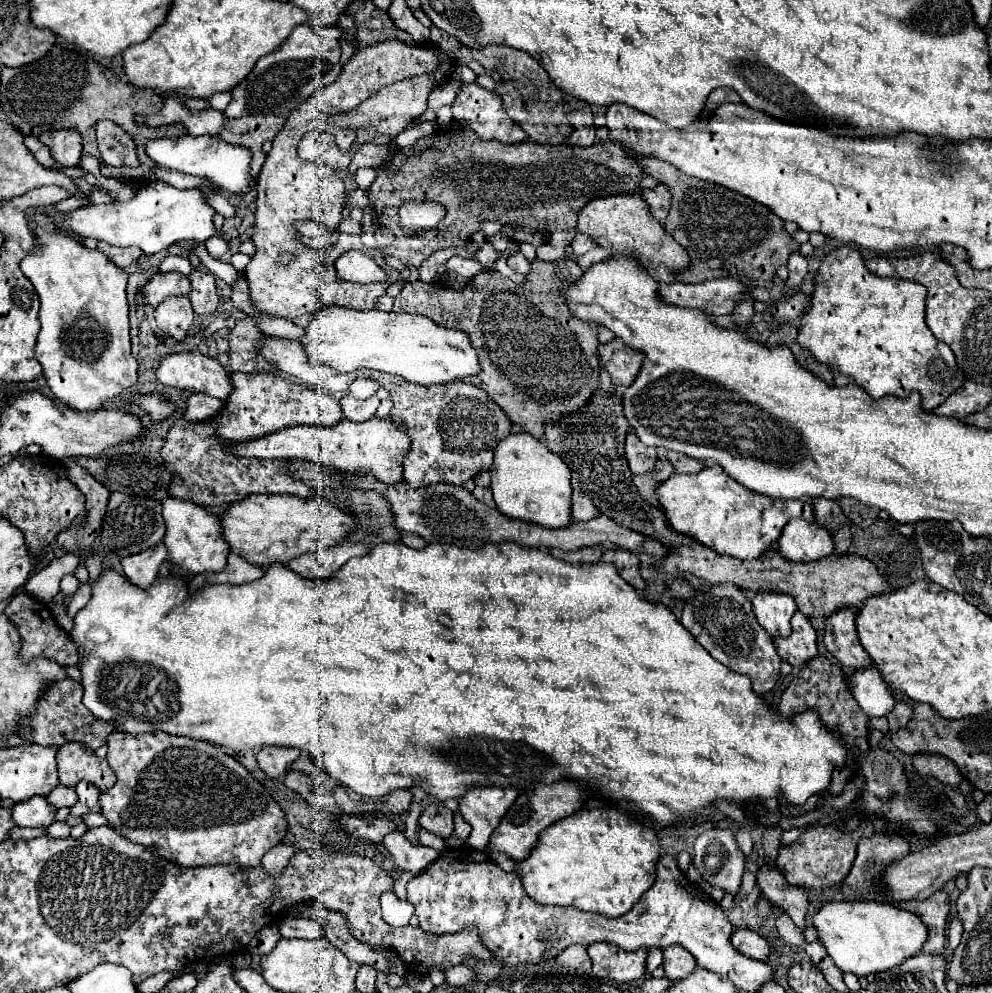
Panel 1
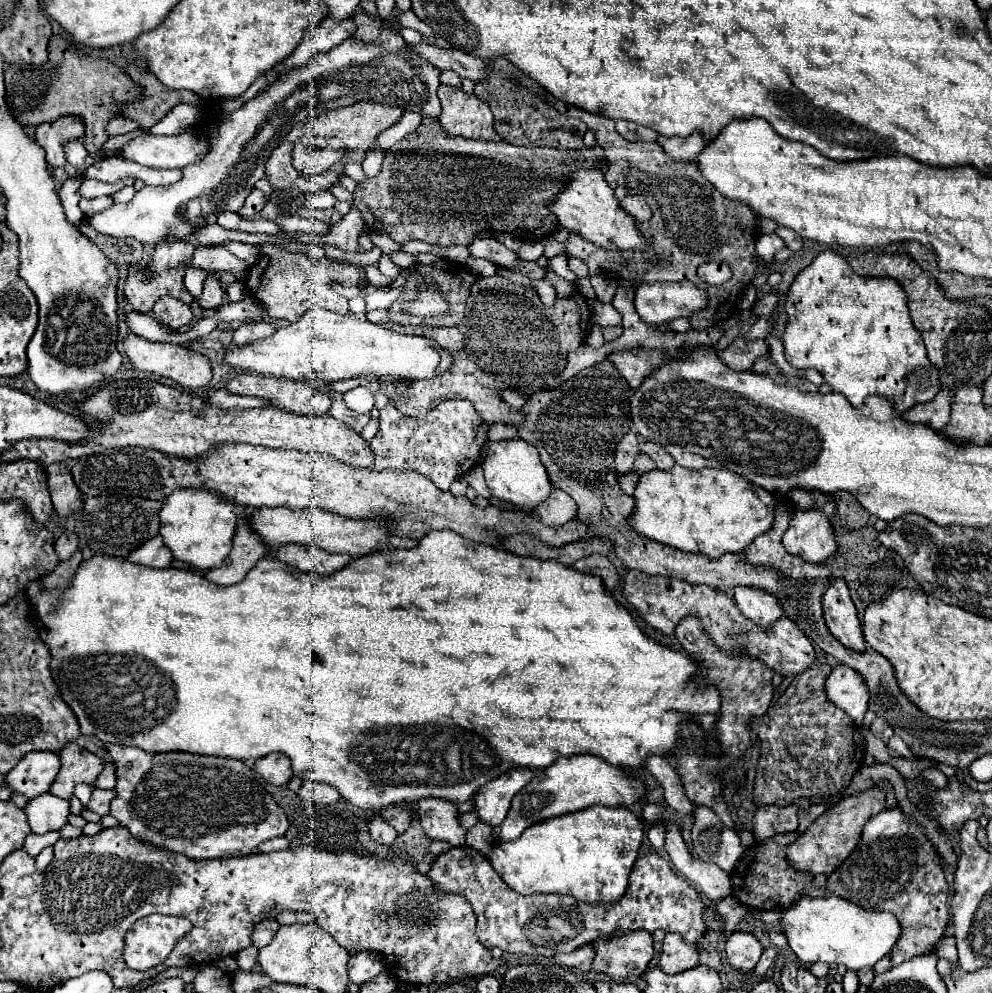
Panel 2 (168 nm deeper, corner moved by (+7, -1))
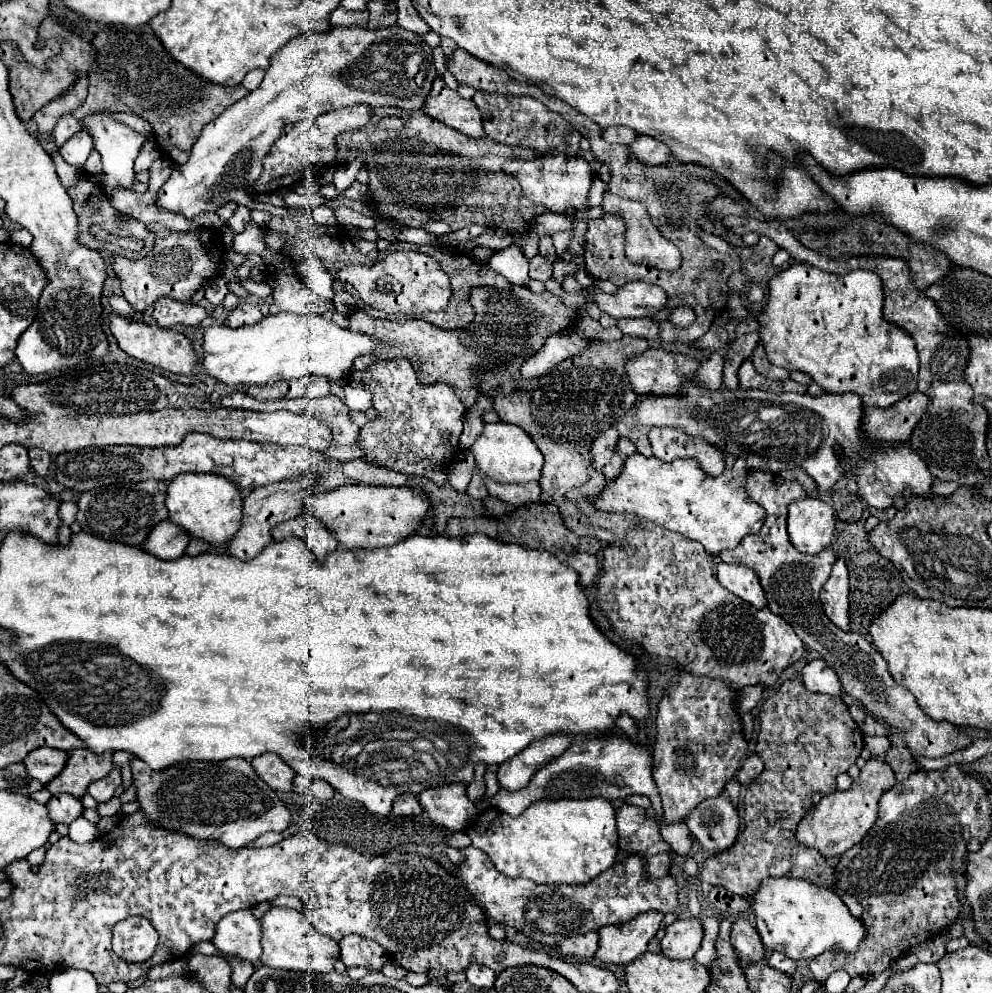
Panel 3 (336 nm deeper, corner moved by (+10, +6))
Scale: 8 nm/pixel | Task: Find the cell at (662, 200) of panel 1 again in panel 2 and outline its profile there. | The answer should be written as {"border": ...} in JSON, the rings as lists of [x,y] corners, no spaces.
{"border":[[[625,196],[621,200],[621,208],[637,220],[651,220],[651,210],[641,196]]]}

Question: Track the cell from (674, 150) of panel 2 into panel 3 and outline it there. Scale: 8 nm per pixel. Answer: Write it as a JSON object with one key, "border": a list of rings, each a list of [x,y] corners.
{"border":[[[640,135],[632,145],[630,151],[646,165],[660,165],[670,161],[670,149],[664,141],[658,141],[650,135]]]}

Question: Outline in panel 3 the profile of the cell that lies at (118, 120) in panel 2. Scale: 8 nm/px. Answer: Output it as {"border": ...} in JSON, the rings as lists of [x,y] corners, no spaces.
{"border":[[[88,131],[76,133],[70,141],[66,141],[58,149],[58,153],[64,157],[64,161],[74,163],[74,165],[84,165],[90,151],[92,151],[92,135]]]}

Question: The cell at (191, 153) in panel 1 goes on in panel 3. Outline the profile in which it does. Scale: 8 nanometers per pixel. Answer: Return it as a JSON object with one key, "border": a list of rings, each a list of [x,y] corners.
{"border":[[[98,113],[88,115],[84,125],[94,137],[94,149],[102,155],[104,173],[108,175],[106,187],[130,187],[136,181],[132,179],[132,165],[140,153],[140,147],[144,145],[144,135]]]}

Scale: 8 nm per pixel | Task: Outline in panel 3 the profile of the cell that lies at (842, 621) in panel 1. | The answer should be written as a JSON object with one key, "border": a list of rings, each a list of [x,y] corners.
{"border":[[[836,559],[826,585],[822,587],[820,601],[828,619],[842,631],[850,631],[850,605],[848,605],[848,569],[842,559]]]}

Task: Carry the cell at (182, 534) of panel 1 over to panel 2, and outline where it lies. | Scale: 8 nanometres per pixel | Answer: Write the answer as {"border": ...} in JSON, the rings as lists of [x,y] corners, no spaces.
{"border":[[[179,488],[163,502],[159,518],[159,534],[173,550],[175,560],[187,562],[193,568],[211,570],[219,568],[231,552],[237,516],[233,512],[233,504],[229,500],[221,500],[221,496],[213,496],[213,492],[201,492],[201,488]]]}

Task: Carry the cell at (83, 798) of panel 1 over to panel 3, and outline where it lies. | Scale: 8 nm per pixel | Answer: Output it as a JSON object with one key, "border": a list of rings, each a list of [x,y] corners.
{"border":[[[112,769],[104,779],[100,781],[92,781],[88,785],[88,793],[98,801],[98,803],[106,803],[114,797],[114,791],[122,785],[122,779],[120,779],[120,769]]]}

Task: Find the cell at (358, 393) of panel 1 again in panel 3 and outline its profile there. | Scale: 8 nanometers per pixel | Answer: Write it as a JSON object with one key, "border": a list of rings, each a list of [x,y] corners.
{"border":[[[346,385],[346,387],[344,387],[344,393],[346,393],[344,403],[346,403],[352,411],[368,411],[368,407],[372,405],[370,393],[364,391],[364,389],[360,389],[360,387],[350,387],[350,385]]]}

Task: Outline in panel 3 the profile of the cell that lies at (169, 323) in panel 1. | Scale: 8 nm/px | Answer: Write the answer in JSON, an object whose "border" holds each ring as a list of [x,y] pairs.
{"border":[[[158,297],[154,303],[154,313],[158,325],[174,327],[174,325],[200,325],[206,319],[206,309],[194,303],[182,303],[172,297]]]}

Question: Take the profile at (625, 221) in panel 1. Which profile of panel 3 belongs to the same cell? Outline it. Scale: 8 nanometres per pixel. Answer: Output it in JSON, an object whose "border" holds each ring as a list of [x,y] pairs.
{"border":[[[538,155],[534,159],[508,159],[502,169],[506,173],[514,173],[522,185],[526,197],[536,203],[544,205],[552,213],[564,213],[568,207],[576,211],[584,211],[590,187],[594,183],[594,173],[590,161],[584,157],[570,157],[570,155]]]}

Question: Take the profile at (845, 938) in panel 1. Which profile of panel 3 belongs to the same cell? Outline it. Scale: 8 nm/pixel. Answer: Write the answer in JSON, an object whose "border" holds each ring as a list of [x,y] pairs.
{"border":[[[766,879],[760,885],[760,891],[752,897],[752,909],[764,947],[782,951],[794,961],[814,959],[830,949],[854,953],[866,941],[862,919],[850,913],[838,893],[828,887],[816,887],[804,879]]]}

